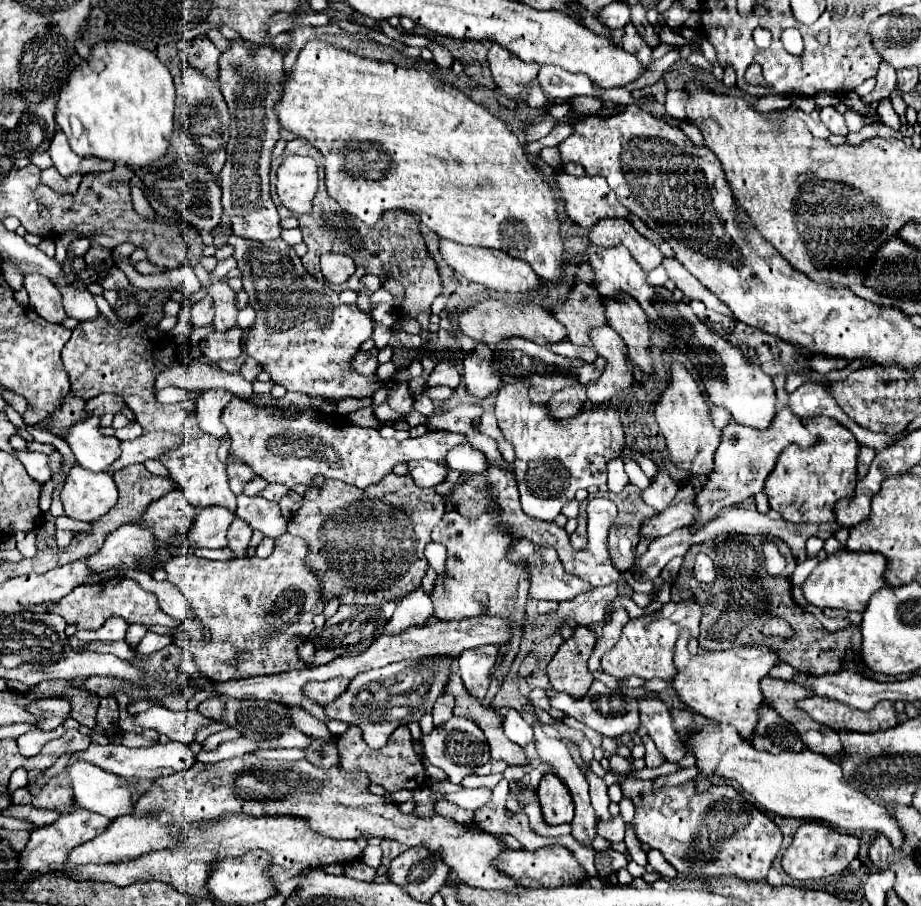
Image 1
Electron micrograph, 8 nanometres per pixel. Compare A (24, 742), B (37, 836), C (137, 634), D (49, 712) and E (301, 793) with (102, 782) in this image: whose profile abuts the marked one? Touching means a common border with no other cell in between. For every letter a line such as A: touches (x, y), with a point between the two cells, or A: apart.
A: apart
B: touches (93, 811)
C: apart
D: apart
E: touches (127, 814)

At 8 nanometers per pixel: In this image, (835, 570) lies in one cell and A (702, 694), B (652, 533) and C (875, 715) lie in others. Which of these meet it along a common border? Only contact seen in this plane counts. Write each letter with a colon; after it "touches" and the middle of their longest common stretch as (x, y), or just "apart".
A: apart
B: apart
C: apart

